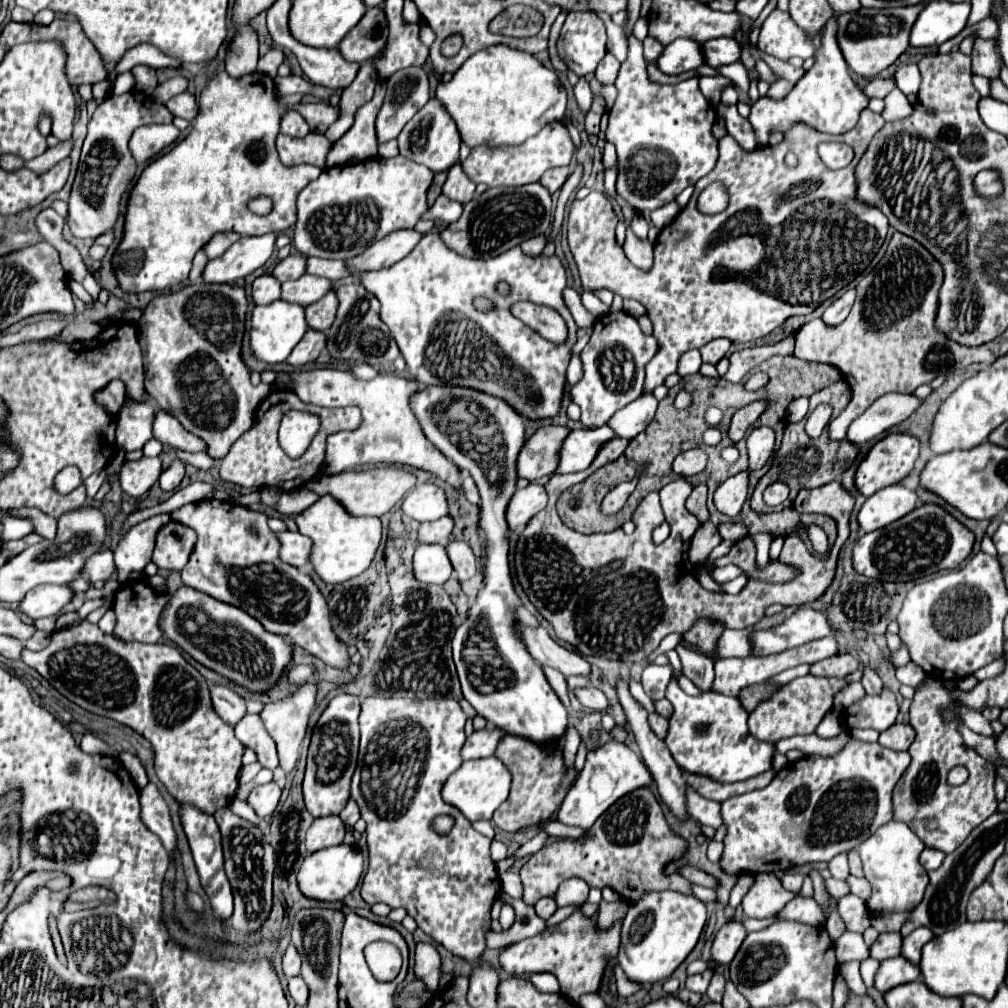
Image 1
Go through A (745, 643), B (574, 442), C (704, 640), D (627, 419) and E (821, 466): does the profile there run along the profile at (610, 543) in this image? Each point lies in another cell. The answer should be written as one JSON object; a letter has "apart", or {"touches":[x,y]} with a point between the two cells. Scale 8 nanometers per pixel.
{"A":{"touches":[738,628]},"B":{"touches":[590,464]},"C":{"touches":[705,616]},"D":{"touches":[623,437]},"E":{"touches":[814,487]}}

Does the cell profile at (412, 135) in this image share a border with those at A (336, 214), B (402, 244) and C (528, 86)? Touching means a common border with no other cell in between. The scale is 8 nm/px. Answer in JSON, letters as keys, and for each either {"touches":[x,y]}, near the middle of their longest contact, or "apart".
{"A":{"touches":[417,162]},"B":"apart","C":{"touches":[449,116]}}

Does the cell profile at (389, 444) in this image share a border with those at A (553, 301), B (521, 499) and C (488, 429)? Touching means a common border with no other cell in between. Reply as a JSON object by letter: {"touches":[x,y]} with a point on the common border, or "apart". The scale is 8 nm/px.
{"A":{"touches":[414,379]},"B":"apart","C":{"touches":[421,427]}}

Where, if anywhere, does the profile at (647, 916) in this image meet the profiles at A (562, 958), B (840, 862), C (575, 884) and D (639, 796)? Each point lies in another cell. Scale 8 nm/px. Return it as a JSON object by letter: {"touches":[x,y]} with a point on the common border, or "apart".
{"A":{"touches":[620,939]},"B":"apart","C":"apart","D":{"touches":[661,890]}}

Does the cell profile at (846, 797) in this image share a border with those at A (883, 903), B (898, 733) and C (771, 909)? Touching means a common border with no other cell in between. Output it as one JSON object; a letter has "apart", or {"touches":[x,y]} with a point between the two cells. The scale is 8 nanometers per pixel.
{"A":{"touches":[875,831]},"B":{"touches":[892,748]},"C":{"touches":[764,871]}}

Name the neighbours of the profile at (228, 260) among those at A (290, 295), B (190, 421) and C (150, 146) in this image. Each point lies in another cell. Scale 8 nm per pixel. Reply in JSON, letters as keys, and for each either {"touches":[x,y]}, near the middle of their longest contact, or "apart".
{"A":"apart","B":{"touches":[217,283]},"C":"apart"}

